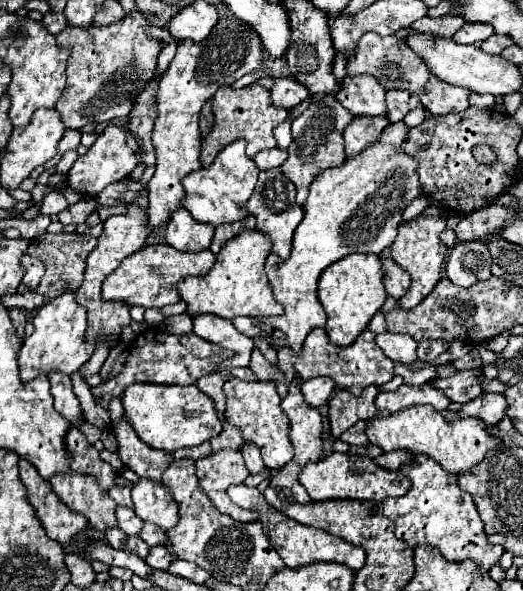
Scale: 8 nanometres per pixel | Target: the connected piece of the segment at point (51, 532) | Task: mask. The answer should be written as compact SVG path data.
M20 460L18 466L20 466L20 480L28 490L30 504L36 508L36 514L46 528L46 534L60 544L68 544L80 530L86 528L88 520L82 514L70 510L58 498L58 494L54 494L50 482L46 482L38 474L38 470L30 466L30 462Z

